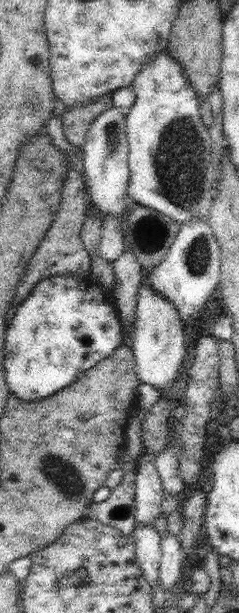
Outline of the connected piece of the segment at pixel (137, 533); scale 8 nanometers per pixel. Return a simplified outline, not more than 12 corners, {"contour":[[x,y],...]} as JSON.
{"contour":[[137,525],[137,562],[151,588],[160,583],[161,546],[153,525]]}

